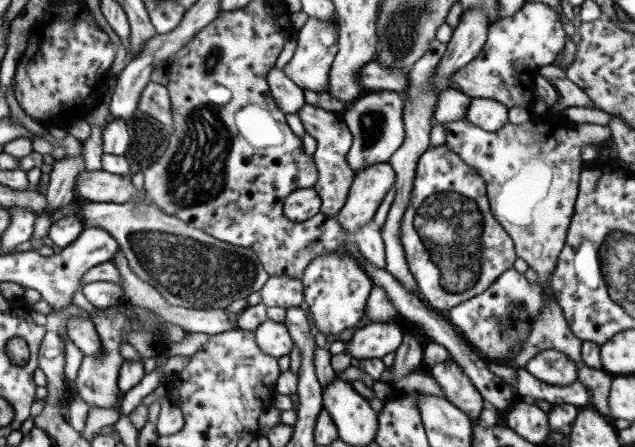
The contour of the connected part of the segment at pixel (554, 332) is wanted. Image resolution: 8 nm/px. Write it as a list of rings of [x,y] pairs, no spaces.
[[[559,108],[548,109],[542,120],[536,120],[533,116],[530,121],[523,124],[506,122],[501,130],[495,132],[485,132],[464,118],[457,121],[446,121],[441,125],[443,125],[443,145],[456,153],[461,160],[476,171],[476,174],[481,176],[486,187],[486,197],[489,201],[491,215],[511,238],[516,257],[523,259],[528,267],[535,271],[537,274],[536,283],[541,286],[542,292],[546,295],[546,302],[535,316],[529,335],[527,335],[525,343],[522,343],[523,347],[519,348],[519,353],[517,353],[512,366],[514,368],[525,368],[527,361],[537,353],[545,349],[557,349],[577,366],[577,381],[587,388],[587,392],[591,396],[588,408],[613,423],[615,419],[611,419],[609,409],[607,409],[607,394],[609,394],[613,376],[606,374],[603,370],[590,369],[581,363],[580,346],[582,342],[570,333],[562,311],[554,300],[549,283],[550,273],[554,271],[559,252],[565,245],[566,231],[570,224],[572,207],[578,192],[578,177],[583,164],[580,149],[584,145],[589,144],[591,146],[594,143],[610,139],[611,131],[609,131],[609,127],[568,121],[563,117]]]

